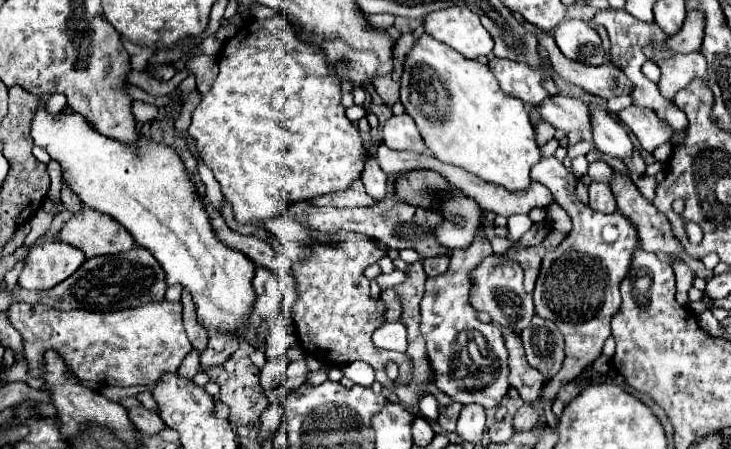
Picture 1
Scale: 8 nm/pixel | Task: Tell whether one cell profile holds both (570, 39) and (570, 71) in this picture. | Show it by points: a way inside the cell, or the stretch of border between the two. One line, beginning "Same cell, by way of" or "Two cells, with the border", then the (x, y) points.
Two cells, with the border (551, 33), (561, 53), (573, 61), (592, 66), (602, 65), (609, 61)

